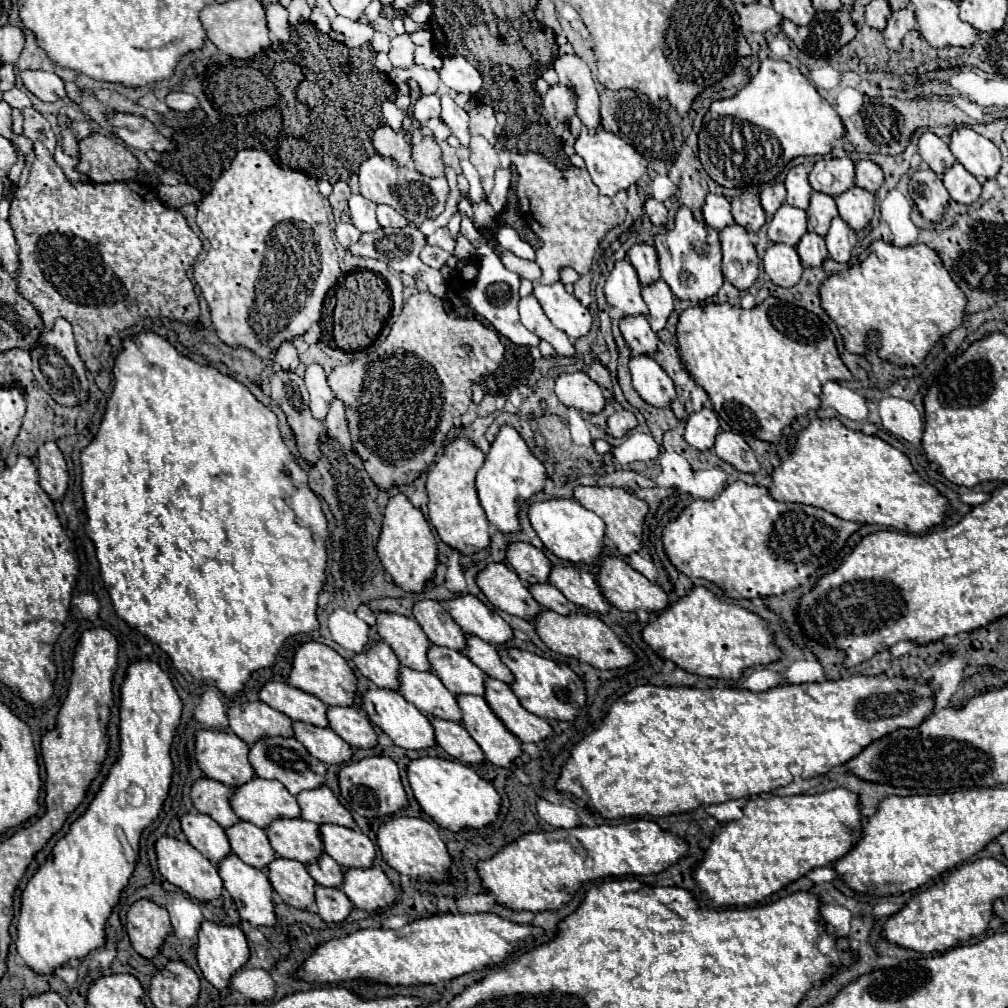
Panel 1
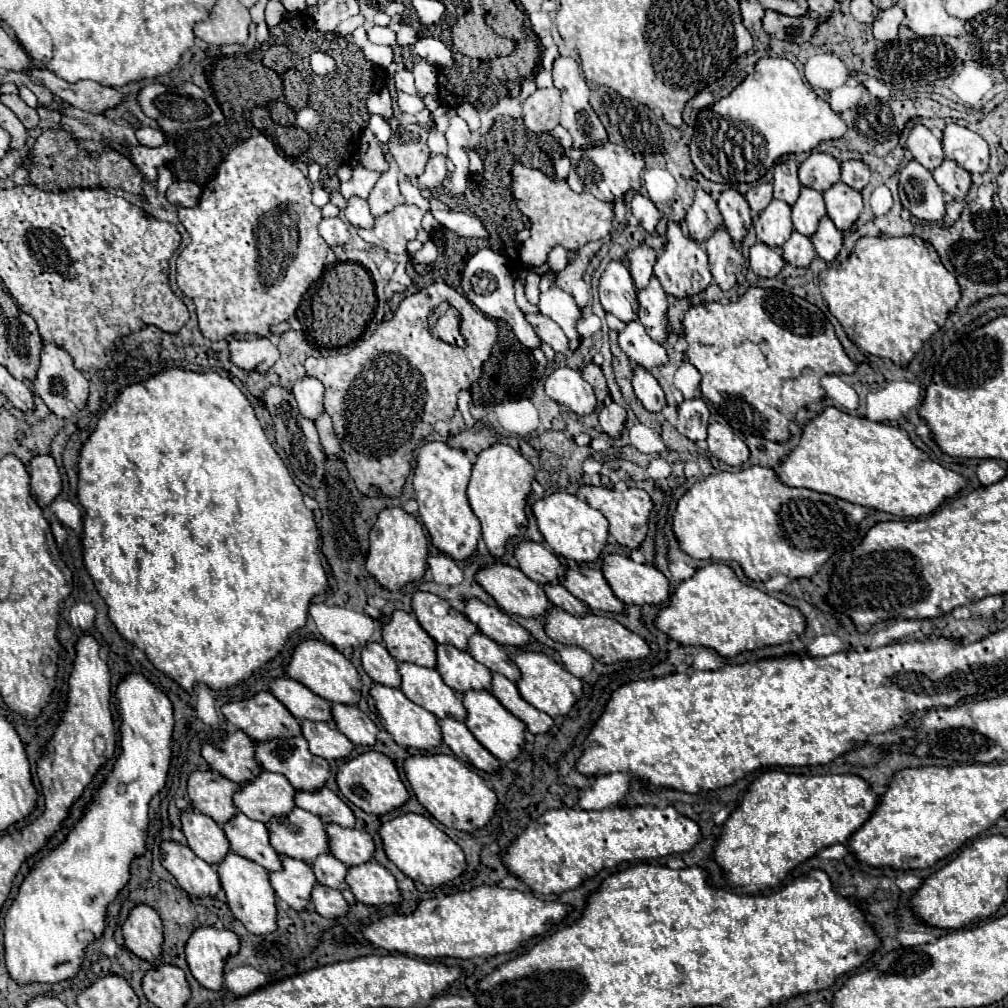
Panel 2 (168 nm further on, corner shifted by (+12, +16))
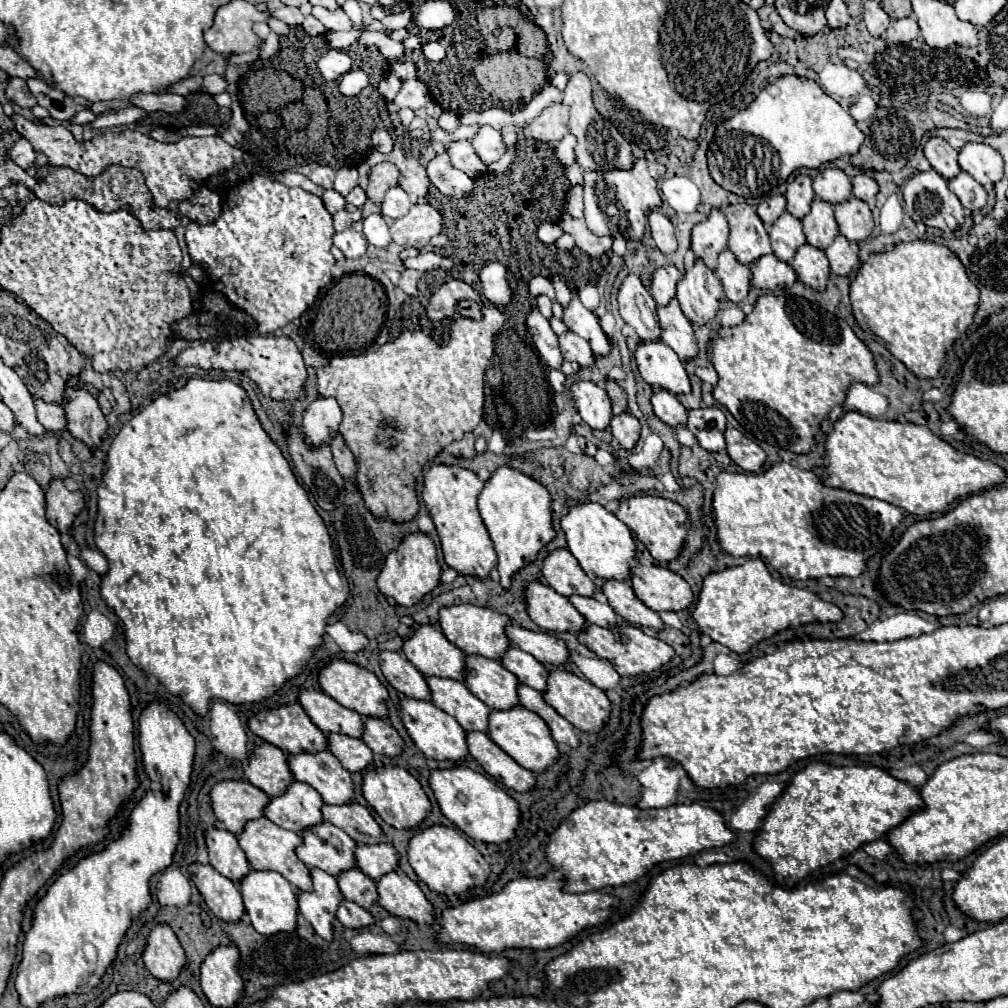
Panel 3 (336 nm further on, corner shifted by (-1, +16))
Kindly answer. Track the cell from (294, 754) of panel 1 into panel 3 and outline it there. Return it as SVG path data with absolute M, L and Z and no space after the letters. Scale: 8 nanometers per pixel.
M330 752L288 756L290 770L298 782L310 784L326 804L350 804L354 798L354 782L348 770Z

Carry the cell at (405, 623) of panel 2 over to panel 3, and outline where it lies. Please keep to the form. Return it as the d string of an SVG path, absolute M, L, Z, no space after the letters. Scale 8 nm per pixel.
M418 626L414 634L404 640L402 652L426 678L440 676L464 680L466 654L458 646L448 642L438 626Z

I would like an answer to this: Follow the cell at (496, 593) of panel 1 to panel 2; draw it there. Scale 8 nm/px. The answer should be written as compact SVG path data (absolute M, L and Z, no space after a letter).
M493 562L483 566L475 574L477 584L495 598L497 606L509 614L517 616L543 616L549 608L543 588L529 580L519 568L503 562Z

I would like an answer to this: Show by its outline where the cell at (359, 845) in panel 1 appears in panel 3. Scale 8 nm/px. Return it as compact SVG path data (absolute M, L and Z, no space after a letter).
M360 844L356 848L356 860L358 868L372 880L378 880L388 872L394 872L400 864L400 856L396 848L390 844L374 844L374 846Z

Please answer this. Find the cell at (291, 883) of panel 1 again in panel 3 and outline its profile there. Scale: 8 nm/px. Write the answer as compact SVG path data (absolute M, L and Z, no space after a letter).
M314 868L310 874L314 880L314 892L298 894L300 914L310 922L318 936L332 942L332 922L336 918L338 904L342 902L342 892L336 878L328 872Z

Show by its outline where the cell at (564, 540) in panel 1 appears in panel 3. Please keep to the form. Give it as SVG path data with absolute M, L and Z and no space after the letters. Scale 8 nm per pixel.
M584 502L584 504L572 506L560 524L562 524L562 530L568 540L568 550L576 556L576 560L580 562L584 572L592 572L602 580L630 580L630 568L632 568L630 562L636 558L636 544L634 544L630 528L626 528L624 522L620 522L604 506L600 506L596 502Z

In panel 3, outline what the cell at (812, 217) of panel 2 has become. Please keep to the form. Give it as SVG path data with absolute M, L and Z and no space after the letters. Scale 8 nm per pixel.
M814 198L810 214L802 218L806 242L818 250L826 250L838 236L838 224L834 220L834 206Z

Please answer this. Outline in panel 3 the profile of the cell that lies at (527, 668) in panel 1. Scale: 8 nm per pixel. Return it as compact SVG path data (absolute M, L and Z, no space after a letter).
M554 670L554 672L550 672L550 676L548 676L548 688L544 692L544 700L562 718L566 718L572 726L576 726L582 732L594 732L594 734L600 732L606 726L606 722L610 718L610 710L612 710L610 700L608 700L608 696L606 696L604 690L596 688L588 680L582 680L576 674L566 672L566 670Z

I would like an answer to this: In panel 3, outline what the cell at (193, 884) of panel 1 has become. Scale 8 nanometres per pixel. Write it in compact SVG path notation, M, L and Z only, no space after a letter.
M190 864L188 874L200 890L210 912L214 912L224 922L240 922L240 918L244 916L244 904L242 894L234 882L220 876L212 866L202 864Z

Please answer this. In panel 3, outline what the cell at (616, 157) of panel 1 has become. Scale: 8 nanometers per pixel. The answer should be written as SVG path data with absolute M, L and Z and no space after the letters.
M636 160L632 170L628 172L586 172L584 174L584 220L586 226L596 234L596 236L612 236L612 232L622 234L626 240L642 240L644 232L646 232L646 224L648 224L648 212L656 210L658 206L662 206L662 198L656 190L658 180L664 176L666 168L662 164L656 162L648 162L648 160Z

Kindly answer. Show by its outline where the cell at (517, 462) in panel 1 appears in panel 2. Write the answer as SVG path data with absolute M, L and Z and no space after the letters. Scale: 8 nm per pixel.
M495 442L477 454L477 460L473 464L473 476L467 488L467 498L475 516L481 520L483 540L489 552L497 558L503 554L505 542L511 536L519 536L527 528L523 508L527 494L531 492L533 480L535 480L535 468L509 444Z

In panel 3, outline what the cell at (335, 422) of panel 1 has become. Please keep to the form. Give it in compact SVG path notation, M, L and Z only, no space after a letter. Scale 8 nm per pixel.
M340 434L336 436L336 440L332 440L330 450L332 450L334 464L336 464L338 472L340 472L340 476L346 480L346 484L352 484L352 478L356 474L356 460L354 460L352 452L348 450L348 446L344 444L344 440L342 440Z

